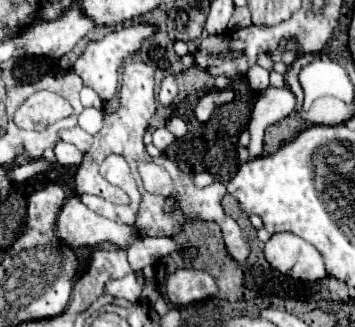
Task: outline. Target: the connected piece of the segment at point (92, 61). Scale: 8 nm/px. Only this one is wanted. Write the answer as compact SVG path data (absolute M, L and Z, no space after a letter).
M123 28L111 32L99 42L89 42L77 58L73 70L83 78L85 86L93 88L103 100L117 92L117 70L123 64Z

